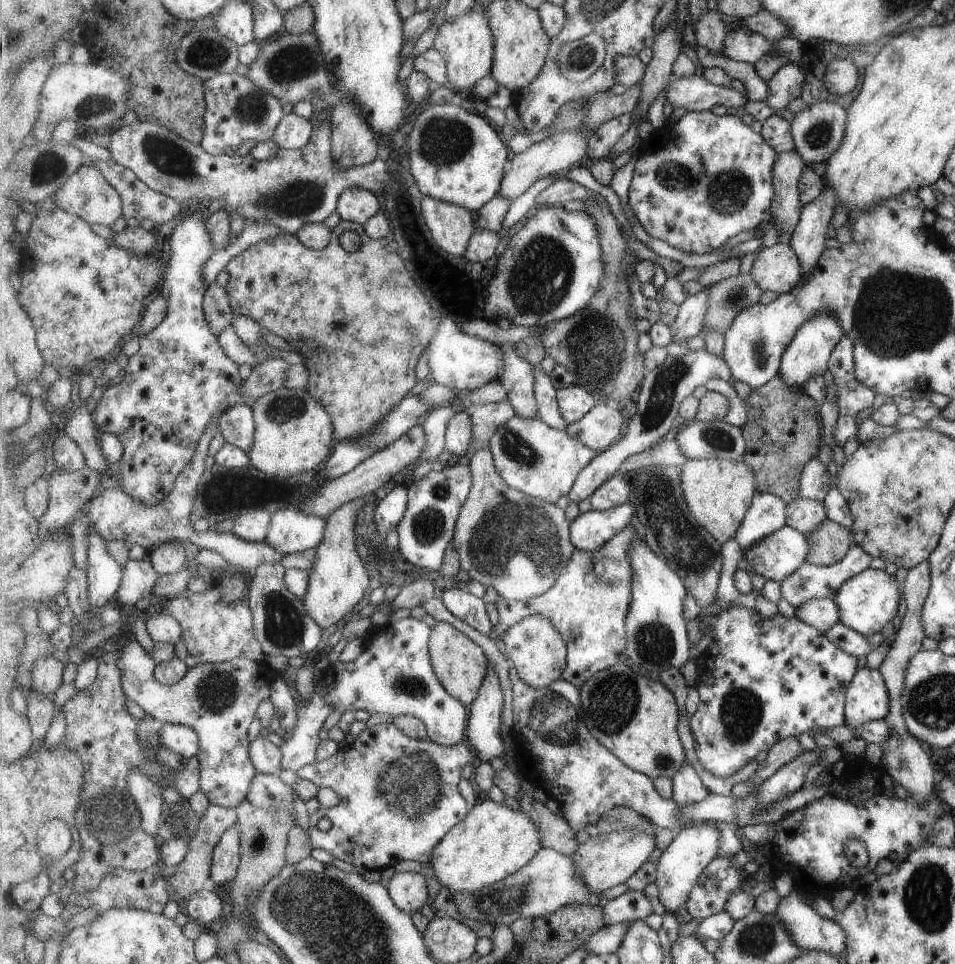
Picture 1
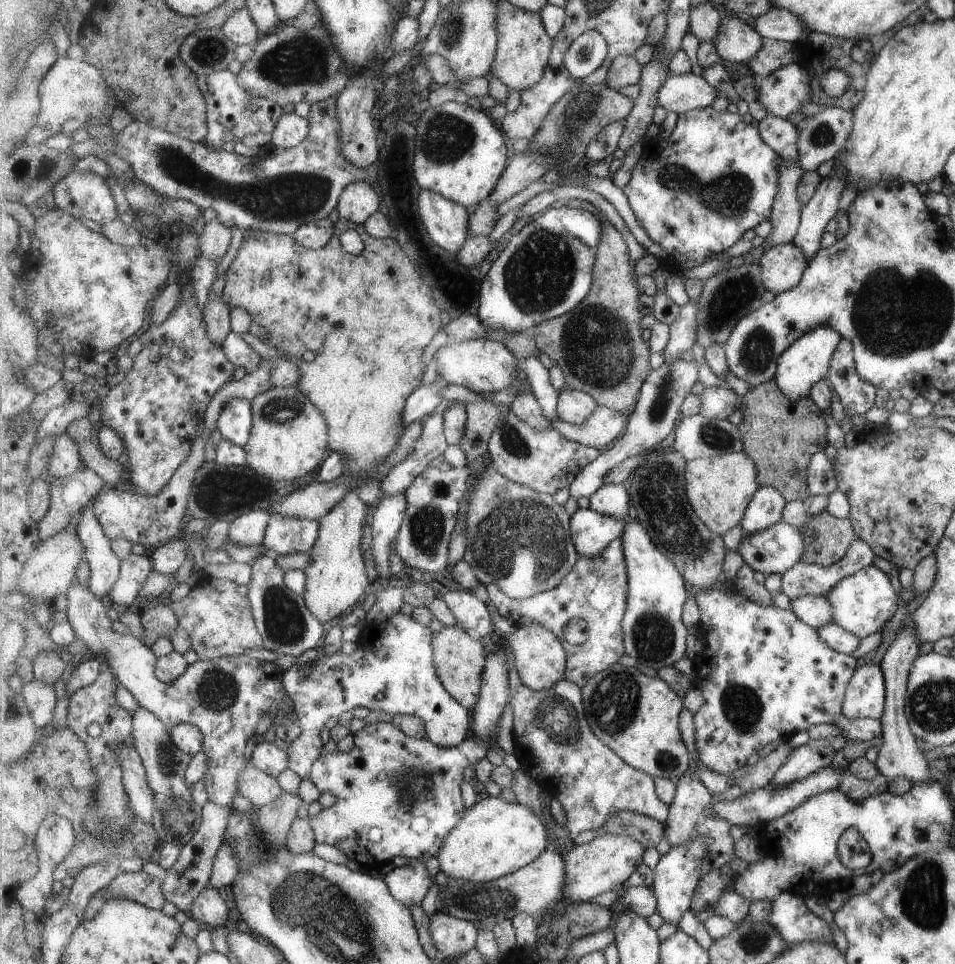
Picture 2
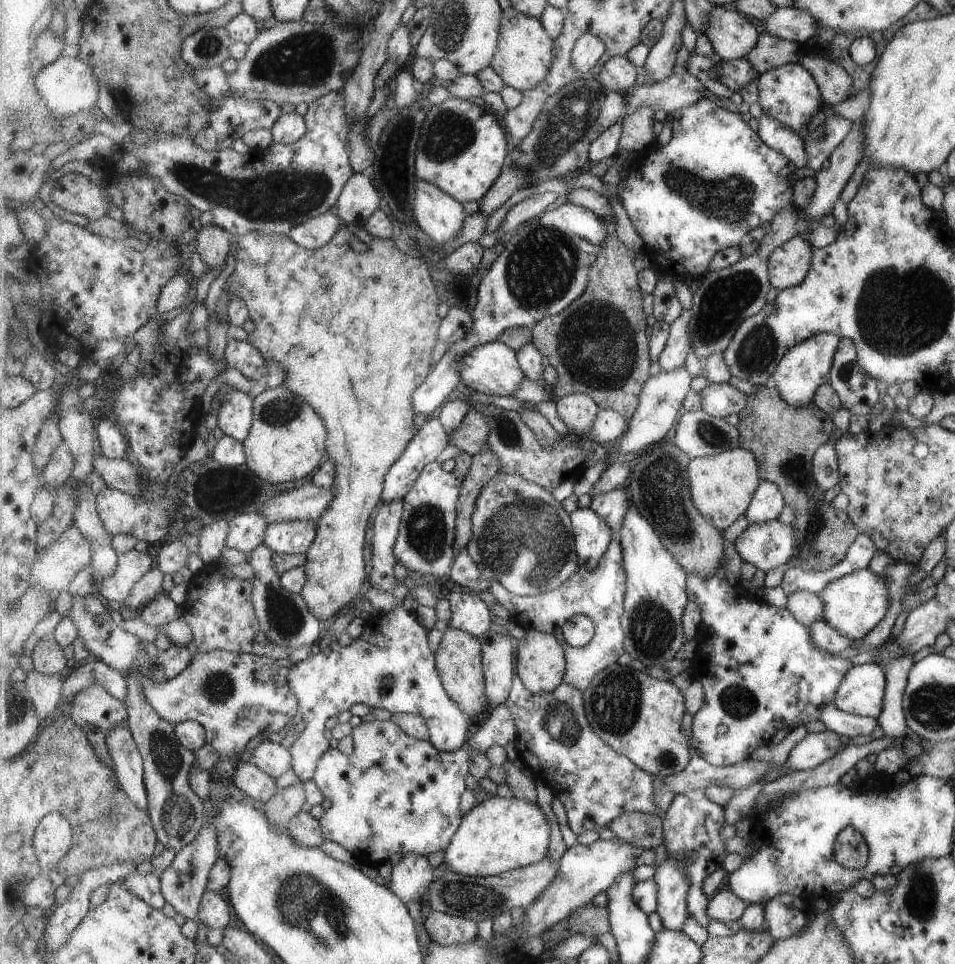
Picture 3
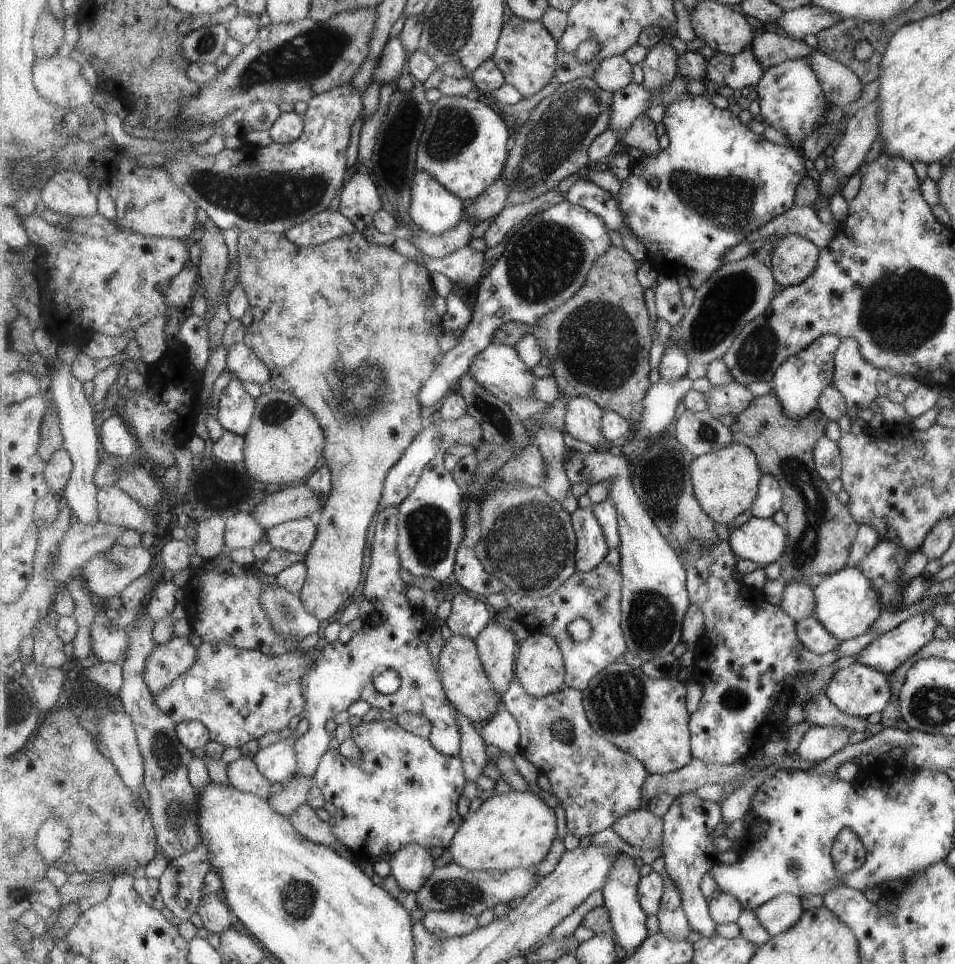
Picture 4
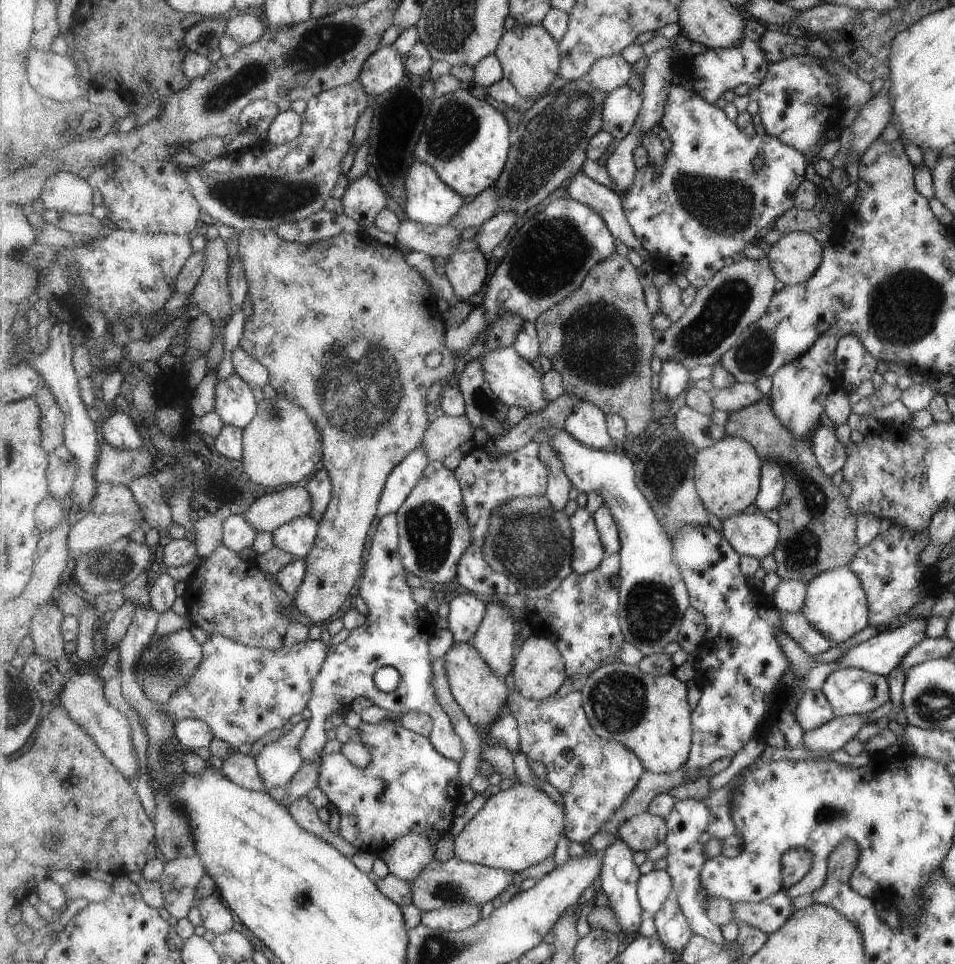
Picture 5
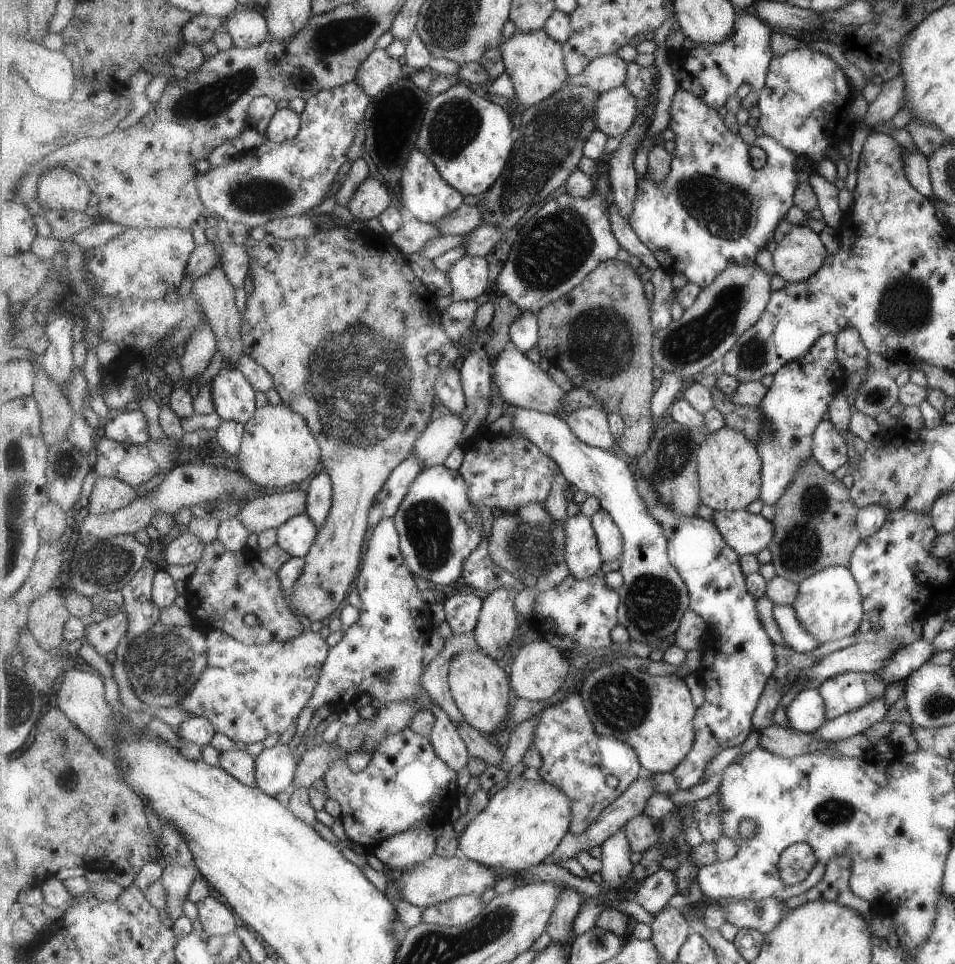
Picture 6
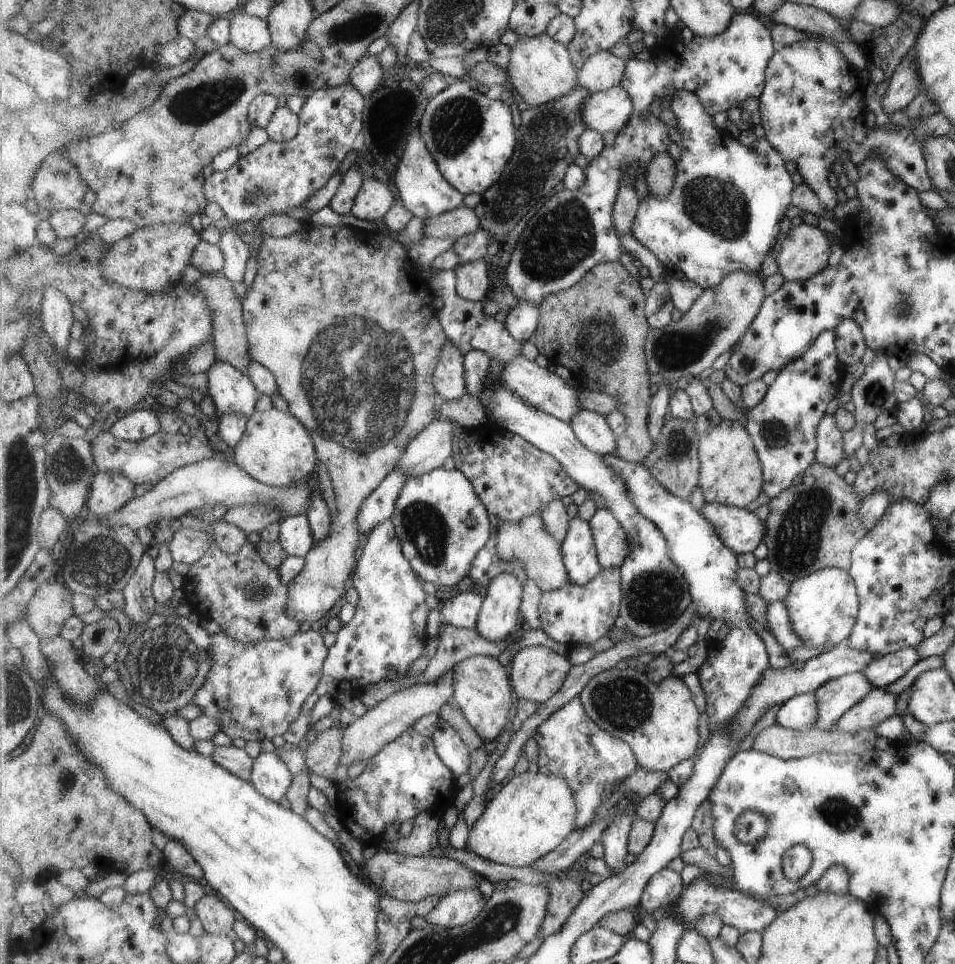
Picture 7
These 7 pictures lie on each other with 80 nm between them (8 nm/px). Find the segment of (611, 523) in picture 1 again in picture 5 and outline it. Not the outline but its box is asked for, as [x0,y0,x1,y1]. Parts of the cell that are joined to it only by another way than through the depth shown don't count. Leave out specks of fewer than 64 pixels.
[570,507,605,575]

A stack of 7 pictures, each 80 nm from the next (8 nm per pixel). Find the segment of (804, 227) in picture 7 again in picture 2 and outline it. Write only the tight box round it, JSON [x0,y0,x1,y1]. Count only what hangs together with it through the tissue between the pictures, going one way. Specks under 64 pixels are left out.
[759,243,807,295]

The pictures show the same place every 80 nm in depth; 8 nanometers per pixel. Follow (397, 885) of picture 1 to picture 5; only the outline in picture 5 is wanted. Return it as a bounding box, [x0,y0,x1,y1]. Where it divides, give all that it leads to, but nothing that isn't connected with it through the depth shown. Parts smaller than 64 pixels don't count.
[378,834,435,884]

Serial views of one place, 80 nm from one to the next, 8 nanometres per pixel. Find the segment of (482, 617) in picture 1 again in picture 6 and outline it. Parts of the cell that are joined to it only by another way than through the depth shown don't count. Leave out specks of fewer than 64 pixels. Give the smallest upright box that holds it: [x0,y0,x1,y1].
[444,594,484,634]

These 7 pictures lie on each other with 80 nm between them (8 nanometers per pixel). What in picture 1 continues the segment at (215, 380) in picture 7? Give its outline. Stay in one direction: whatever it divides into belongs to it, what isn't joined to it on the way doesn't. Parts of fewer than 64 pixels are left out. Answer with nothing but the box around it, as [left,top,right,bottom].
[218,403,256,452]

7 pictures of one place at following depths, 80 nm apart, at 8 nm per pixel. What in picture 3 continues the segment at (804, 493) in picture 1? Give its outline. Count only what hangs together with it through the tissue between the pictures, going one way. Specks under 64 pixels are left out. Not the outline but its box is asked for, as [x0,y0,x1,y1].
[812,442,839,490]

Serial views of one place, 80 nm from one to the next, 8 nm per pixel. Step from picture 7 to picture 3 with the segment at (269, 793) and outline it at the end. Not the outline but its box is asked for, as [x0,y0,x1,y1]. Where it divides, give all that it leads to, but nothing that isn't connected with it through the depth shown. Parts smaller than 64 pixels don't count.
[253,740,293,778]

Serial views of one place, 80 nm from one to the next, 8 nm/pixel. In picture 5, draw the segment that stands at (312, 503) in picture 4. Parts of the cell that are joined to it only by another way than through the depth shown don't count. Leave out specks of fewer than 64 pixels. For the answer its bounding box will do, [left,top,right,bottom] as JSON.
[244,485,312,533]

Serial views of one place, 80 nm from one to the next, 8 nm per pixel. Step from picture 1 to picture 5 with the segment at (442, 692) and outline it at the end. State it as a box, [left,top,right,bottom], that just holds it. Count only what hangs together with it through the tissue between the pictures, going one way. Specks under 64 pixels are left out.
[299,513,466,763]

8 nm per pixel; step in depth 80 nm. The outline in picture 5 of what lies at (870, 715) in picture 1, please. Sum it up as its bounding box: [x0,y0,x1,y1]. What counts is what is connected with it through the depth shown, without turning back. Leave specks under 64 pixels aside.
[820,667,889,717]

